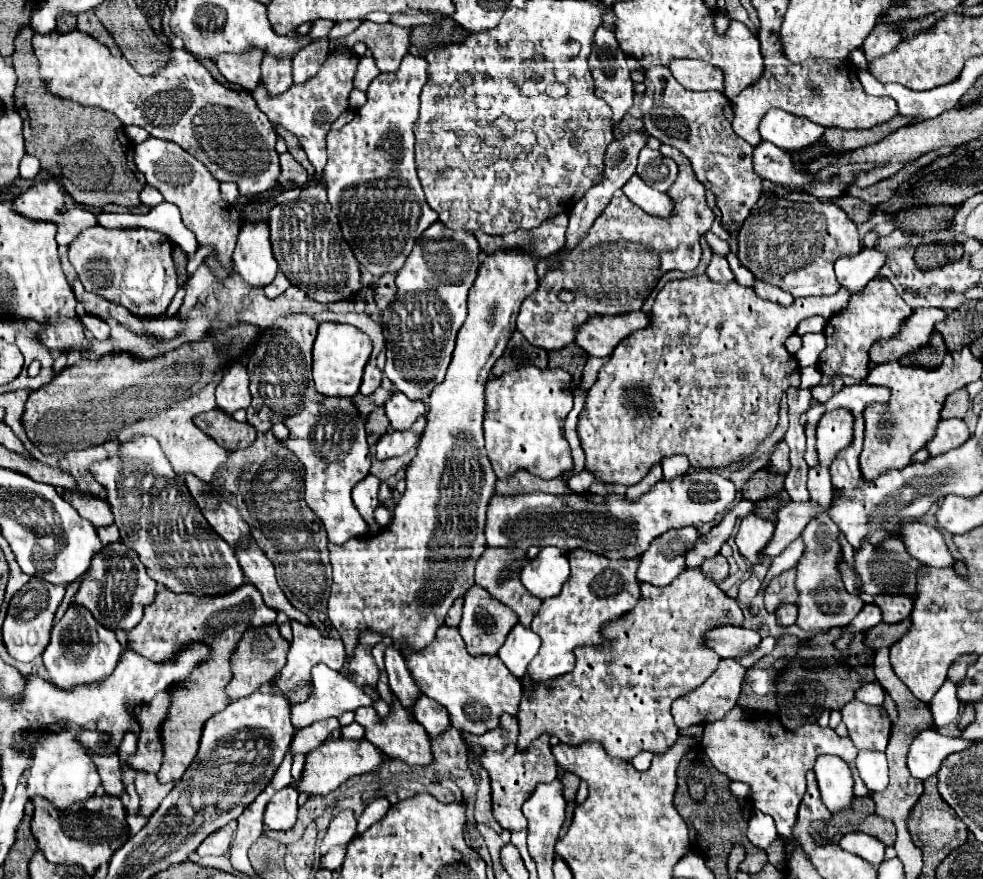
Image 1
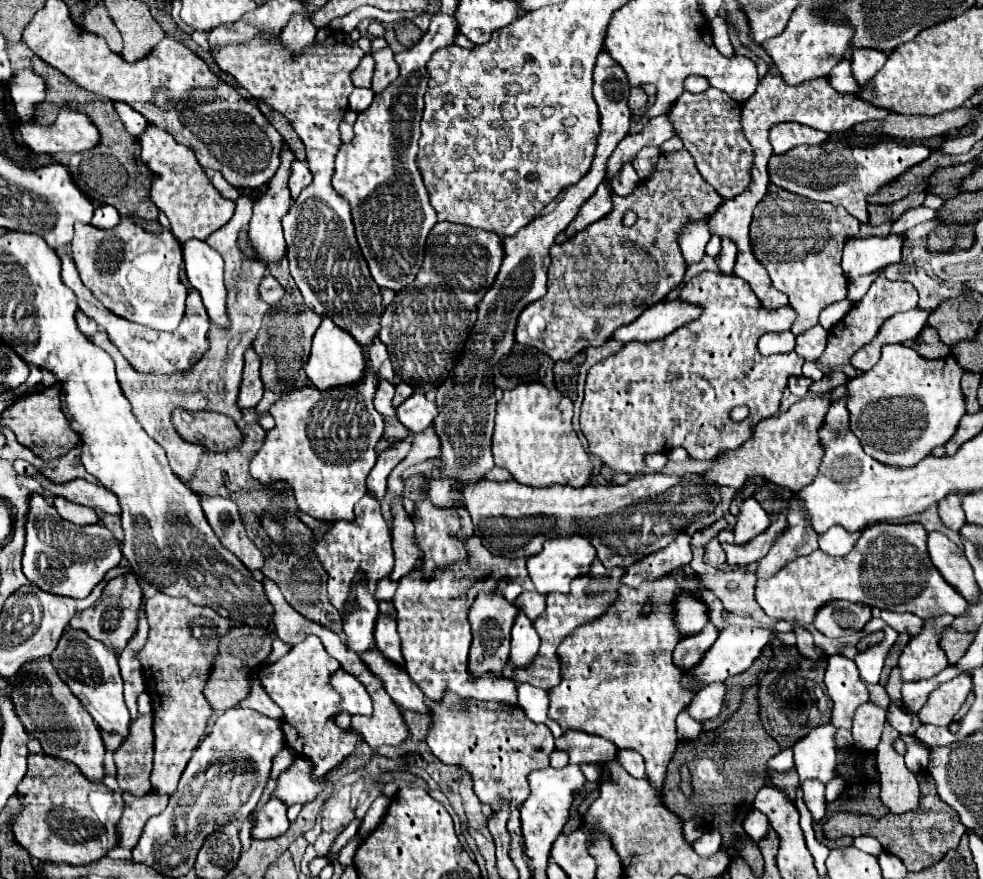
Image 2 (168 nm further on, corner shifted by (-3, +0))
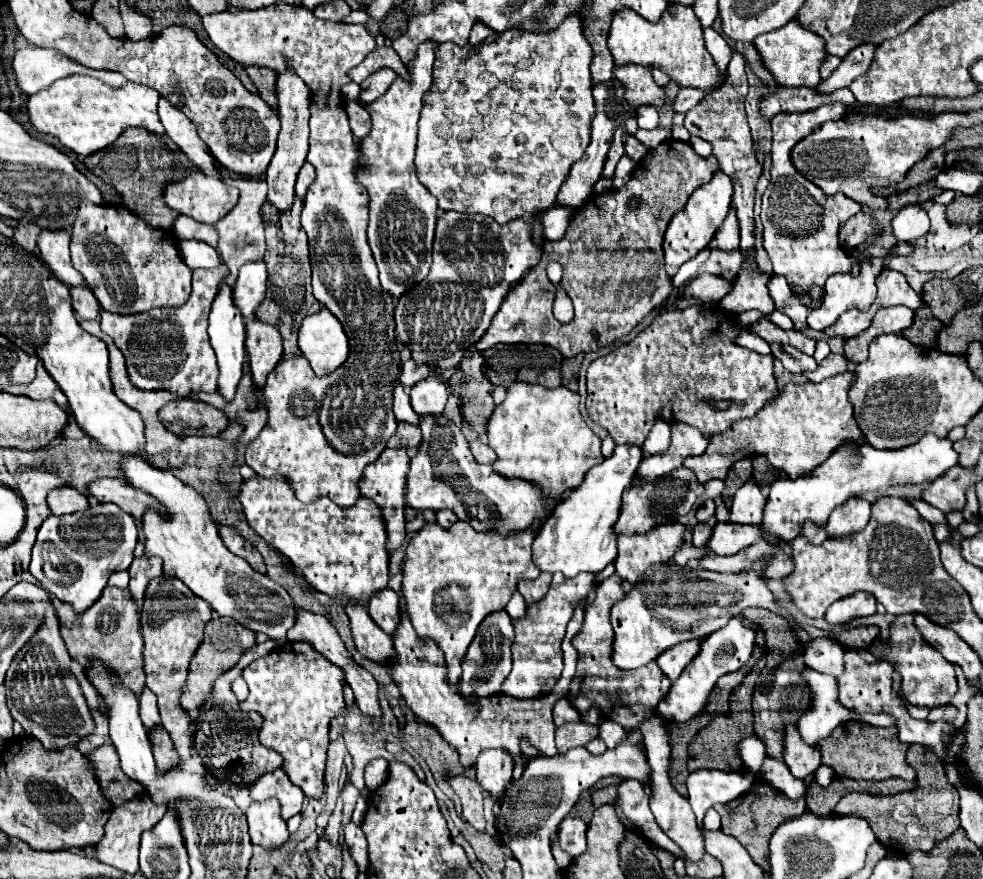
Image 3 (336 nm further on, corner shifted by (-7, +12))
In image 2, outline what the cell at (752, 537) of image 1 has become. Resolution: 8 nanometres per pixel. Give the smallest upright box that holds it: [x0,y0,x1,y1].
[733,498,771,544]

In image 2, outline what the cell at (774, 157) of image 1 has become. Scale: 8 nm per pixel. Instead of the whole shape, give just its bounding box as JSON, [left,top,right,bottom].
[769,140,931,224]

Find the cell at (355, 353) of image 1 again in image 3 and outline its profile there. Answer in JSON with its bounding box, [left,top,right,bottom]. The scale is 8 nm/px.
[299,308,349,376]

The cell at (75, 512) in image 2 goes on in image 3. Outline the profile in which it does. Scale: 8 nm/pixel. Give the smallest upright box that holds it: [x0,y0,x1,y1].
[47,486,89,514]

